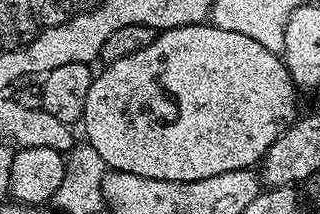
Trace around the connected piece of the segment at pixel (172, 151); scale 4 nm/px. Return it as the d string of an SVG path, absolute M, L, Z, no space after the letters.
M211 23L183 25L157 32L154 43L150 43L150 47L142 47L142 51L134 51L134 55L126 55L126 59L107 62L103 66L104 70L101 73L99 70L93 76L90 95L86 95L86 107L82 118L85 133L83 136L105 160L109 170L142 175L146 179L197 181L198 179L210 179L210 175L222 175L239 169L252 169L263 158L264 152L298 117L298 112L296 113L298 89L292 83L289 66L285 62L283 65L280 59L277 54L266 51L262 43L254 43L254 39L249 39L247 35L242 35L238 31L222 31L217 25Z

